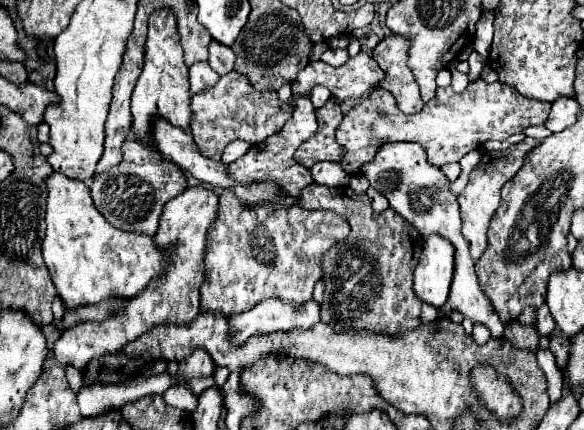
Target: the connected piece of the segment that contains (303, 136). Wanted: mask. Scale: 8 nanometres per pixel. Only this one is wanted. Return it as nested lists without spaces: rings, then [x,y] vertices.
[[[308,95],[298,97],[296,105],[294,105],[292,119],[282,127],[282,131],[278,131],[276,135],[270,135],[260,145],[252,145],[246,155],[242,155],[234,163],[230,163],[228,175],[238,183],[252,183],[252,181],[268,181],[270,179],[276,183],[292,183],[292,185],[302,183],[302,189],[304,189],[306,185],[312,183],[312,175],[306,167],[302,167],[294,161],[294,151],[300,147],[302,141],[306,141],[308,137],[312,137],[316,133],[316,127],[318,125],[316,125],[314,105],[312,105],[310,97]]]

